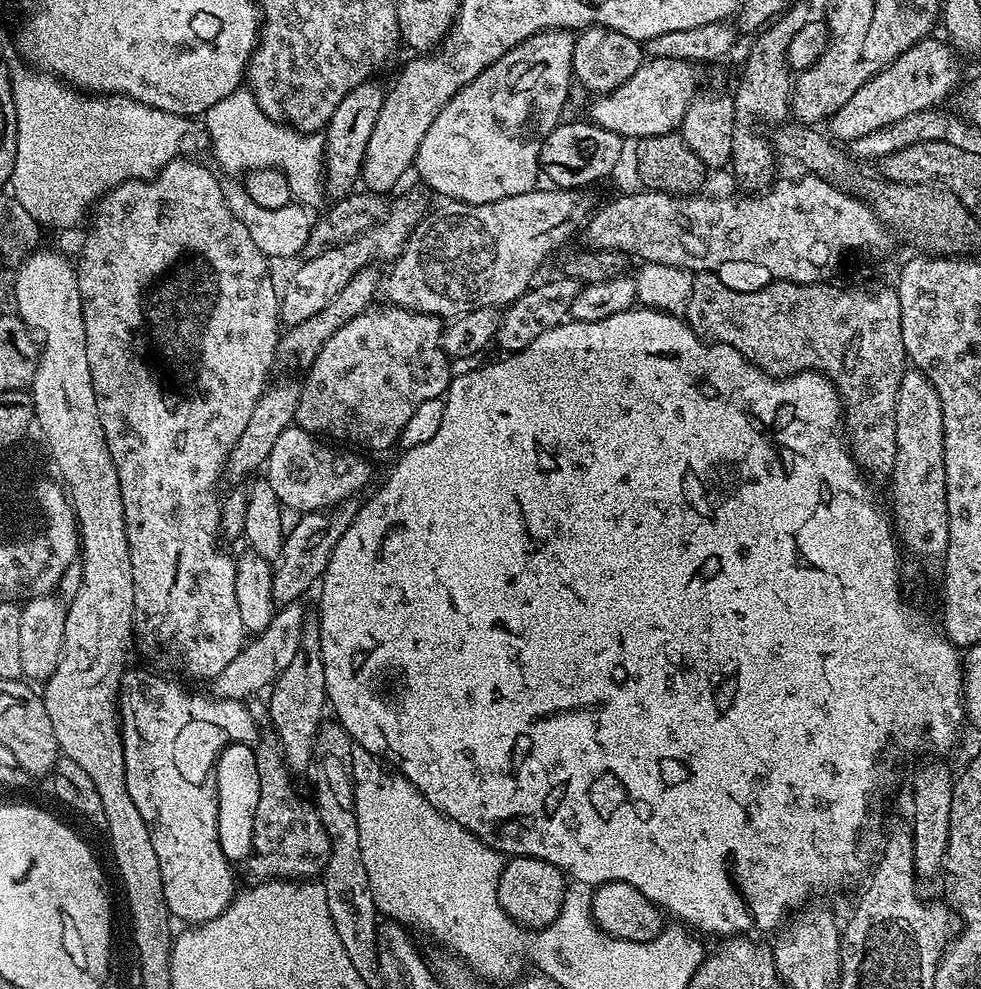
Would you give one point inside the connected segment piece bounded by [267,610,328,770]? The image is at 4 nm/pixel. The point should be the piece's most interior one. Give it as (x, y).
(296, 705)

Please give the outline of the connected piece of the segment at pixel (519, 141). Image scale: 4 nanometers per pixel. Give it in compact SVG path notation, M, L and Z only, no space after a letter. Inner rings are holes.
M549 30L547 32L536 32L530 38L526 38L518 46L514 46L502 58L498 58L478 78L471 80L462 91L449 98L447 106L434 118L430 130L426 130L426 138L422 138L422 146L418 146L418 154L414 165L417 172L438 195L444 196L449 201L460 200L464 204L485 204L486 202L498 202L502 198L510 198L518 194L526 194L537 187L536 175L541 175L540 151L544 140L553 132L556 125L561 123L564 112L564 103L568 100L568 87L574 84L572 75L572 55L574 54L574 36L568 30Z

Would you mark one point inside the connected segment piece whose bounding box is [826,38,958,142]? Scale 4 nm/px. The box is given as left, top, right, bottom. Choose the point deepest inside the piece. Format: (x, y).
(922, 75)

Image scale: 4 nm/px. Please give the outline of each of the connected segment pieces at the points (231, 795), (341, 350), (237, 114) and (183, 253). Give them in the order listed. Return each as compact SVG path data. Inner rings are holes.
M233 741L220 752L213 768L218 794L218 836L223 854L230 862L237 862L251 855L253 814L256 812L260 779L256 764L256 752L249 743Z
M391 302L383 303L369 306L364 312L350 318L322 346L318 358L314 358L312 365L306 369L305 376L308 377L300 384L294 421L297 427L317 438L327 438L332 442L341 440L341 445L368 454L384 452L390 446L392 448L406 422L413 417L414 410L422 402L443 397L454 375L450 358L444 353L441 317L432 316L429 312L414 312Z
M244 86L214 102L214 106L204 113L202 123L208 127L213 154L226 171L243 173L258 168L276 168L287 178L292 195L299 203L316 206L319 202L325 166L323 135L298 132L287 124L271 120Z
M184 159L171 160L155 176L136 180L136 210L122 212L122 218L116 220L114 210L106 210L103 206L102 216L94 216L91 221L92 234L80 252L80 264L78 262L75 271L84 313L86 361L89 362L105 442L117 468L124 507L124 530L128 536L129 566L133 578L134 644L140 647L141 654L154 667L173 672L176 676L185 676L188 680L200 680L203 676L211 678L220 674L246 643L246 631L234 596L234 560L216 549L216 535L220 532L220 504L212 493L211 484L215 482L216 475L221 475L234 442L238 442L246 422L250 422L250 414L254 414L254 406L269 383L268 370L276 360L276 342L282 321L278 315L278 288L272 285L272 276L268 273L269 257L254 246L250 230L246 230L244 223L228 209L225 189L220 189L215 174L196 160ZM183 368L184 380L164 380L167 376L178 375Z

